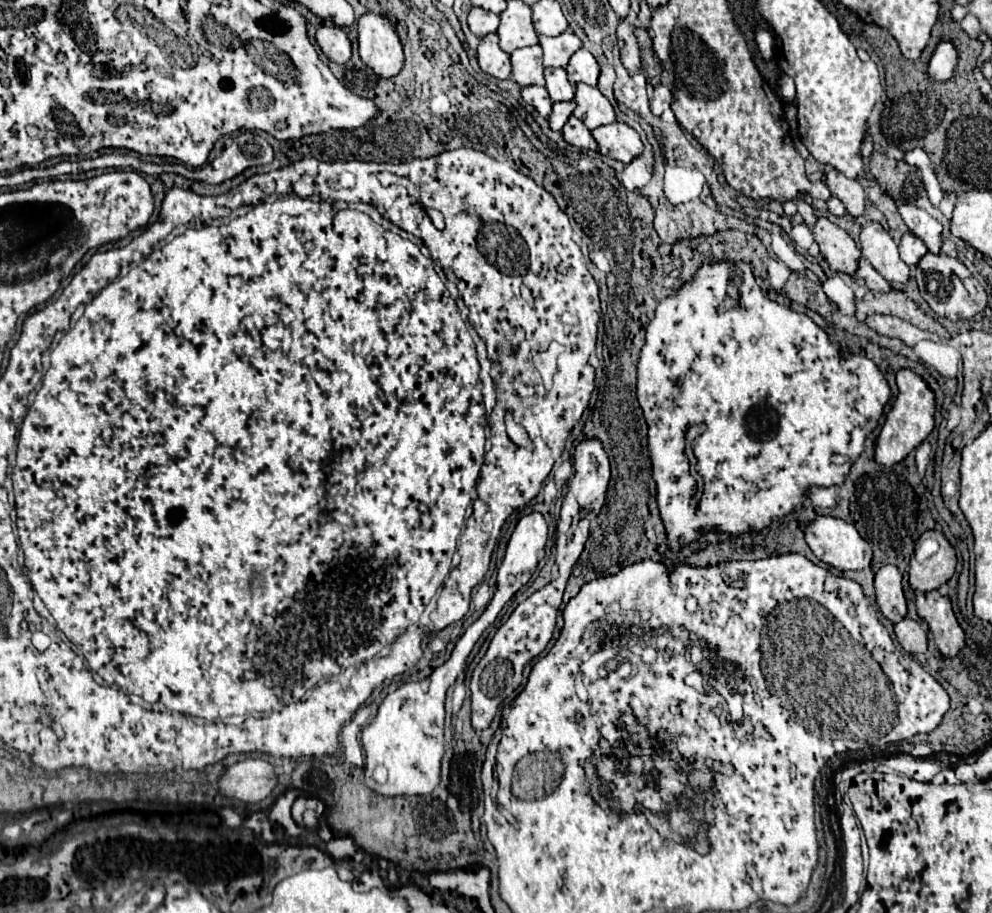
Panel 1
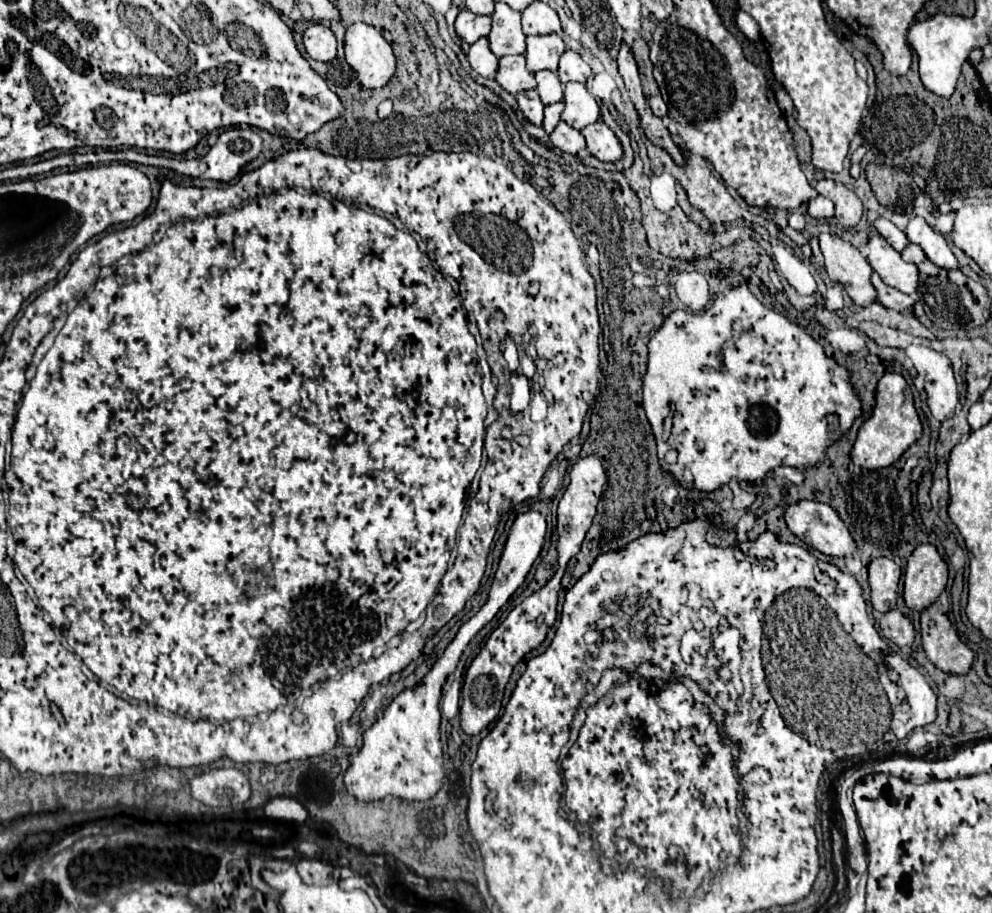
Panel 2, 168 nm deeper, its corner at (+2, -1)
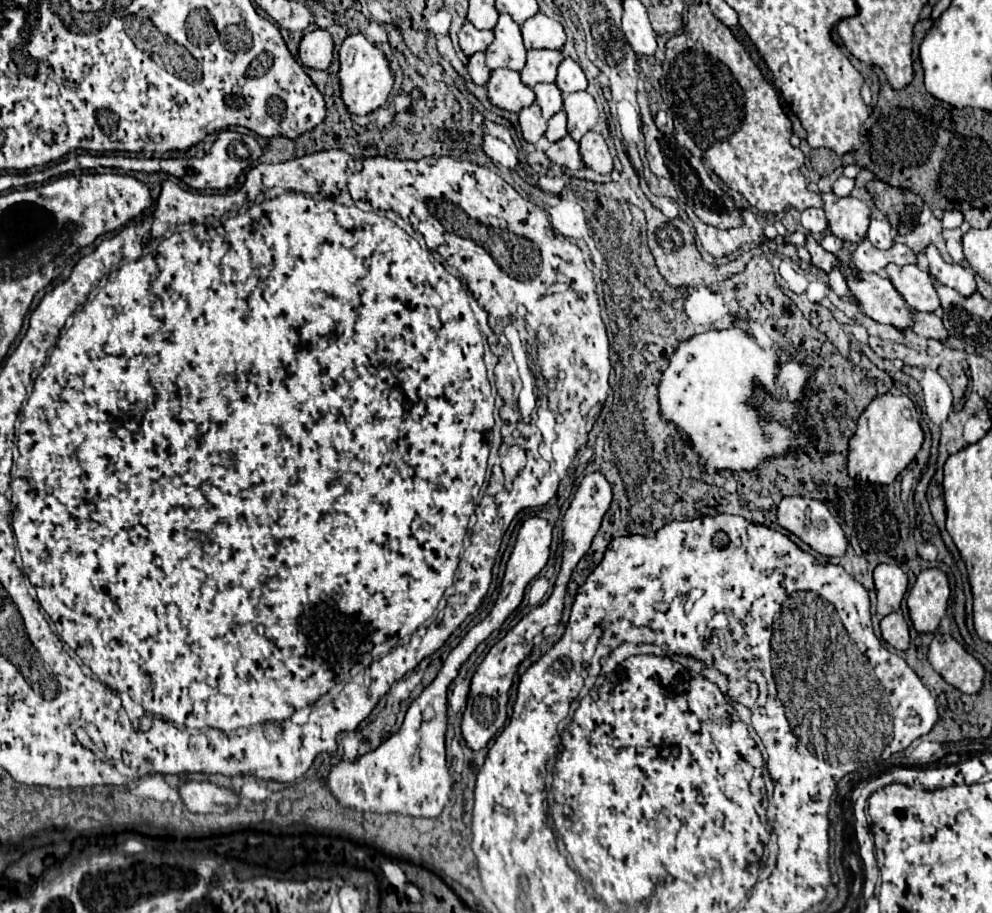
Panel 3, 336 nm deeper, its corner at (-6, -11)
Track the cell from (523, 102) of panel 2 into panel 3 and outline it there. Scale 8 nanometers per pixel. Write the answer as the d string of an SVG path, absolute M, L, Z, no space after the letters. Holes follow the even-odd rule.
M532 104L532 106L524 108L518 116L520 116L518 120L520 120L524 140L530 144L536 144L544 136L544 130L546 130L546 120L540 114L540 106Z

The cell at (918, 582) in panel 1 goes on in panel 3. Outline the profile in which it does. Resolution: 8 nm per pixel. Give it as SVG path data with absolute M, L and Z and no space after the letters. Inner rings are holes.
M928 568L920 572L910 594L908 612L914 628L920 634L934 632L946 614L950 598L950 586L946 574L938 568Z

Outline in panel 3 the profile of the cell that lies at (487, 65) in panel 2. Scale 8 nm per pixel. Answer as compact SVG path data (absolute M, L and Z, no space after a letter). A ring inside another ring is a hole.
M476 52L476 54L472 54L470 60L468 60L468 64L466 64L466 68L468 68L468 74L470 74L470 78L472 78L474 84L484 86L484 84L488 82L488 74L490 74L490 70L488 70L486 64L484 64L484 52Z

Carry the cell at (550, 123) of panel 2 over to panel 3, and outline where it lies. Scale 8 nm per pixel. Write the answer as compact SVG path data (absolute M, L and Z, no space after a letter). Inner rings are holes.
M558 112L554 114L550 120L548 120L548 128L544 132L544 136L548 138L548 142L558 142L566 136L566 114L564 112Z

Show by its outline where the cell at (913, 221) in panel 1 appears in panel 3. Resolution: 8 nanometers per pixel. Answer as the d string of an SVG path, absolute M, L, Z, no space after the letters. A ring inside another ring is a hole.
M934 246L926 248L926 258L930 262L930 274L944 286L954 288L962 296L972 296L976 292L974 274L964 270L960 264L948 264L942 260L940 252Z

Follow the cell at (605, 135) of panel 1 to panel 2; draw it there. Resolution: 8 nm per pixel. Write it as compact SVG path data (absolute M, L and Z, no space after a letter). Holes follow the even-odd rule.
M604 122L590 124L590 126L582 128L580 132L586 138L586 148L598 160L602 160L602 162L616 162L616 160L624 158L624 150L622 150L620 140L616 138L616 134Z

